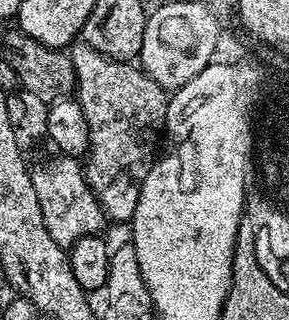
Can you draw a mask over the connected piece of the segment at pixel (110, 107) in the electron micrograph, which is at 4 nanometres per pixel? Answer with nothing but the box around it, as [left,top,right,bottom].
[68,42,169,221]

